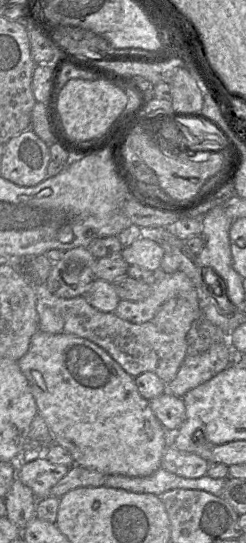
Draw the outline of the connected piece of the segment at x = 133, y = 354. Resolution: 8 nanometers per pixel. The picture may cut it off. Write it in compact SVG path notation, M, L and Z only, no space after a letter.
M46 284L33 286L36 295L36 310L39 316L39 330L49 334L72 334L86 338L102 347L133 378L144 372L155 373L166 385L170 384L188 355L186 337L169 336L161 332L152 321L132 323L118 317L114 312L103 312L91 306L84 296L64 299L52 294Z

